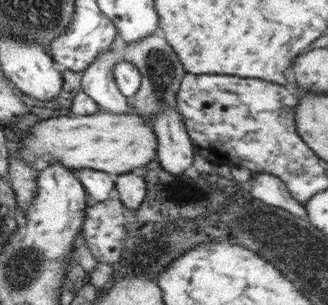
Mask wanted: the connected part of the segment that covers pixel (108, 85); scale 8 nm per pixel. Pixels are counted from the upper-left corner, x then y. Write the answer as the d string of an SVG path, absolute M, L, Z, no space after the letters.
M113 48L100 52L97 58L82 71L82 91L88 94L98 108L113 114L125 114L130 98L123 96L117 86L112 68L116 65Z

